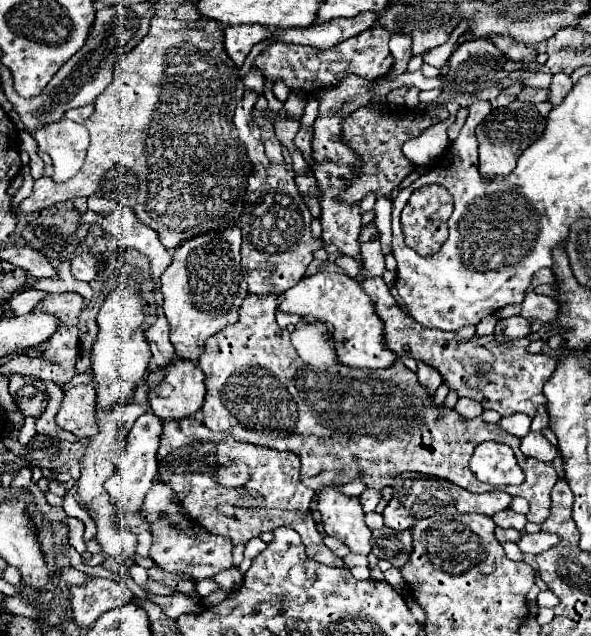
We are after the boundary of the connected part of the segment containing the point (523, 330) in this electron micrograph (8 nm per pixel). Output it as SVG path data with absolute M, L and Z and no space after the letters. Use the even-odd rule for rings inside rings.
M520 314L512 316L512 318L502 318L498 320L496 324L496 330L494 330L496 338L506 338L506 340L512 340L512 338L524 338L530 334L530 320L522 318Z

